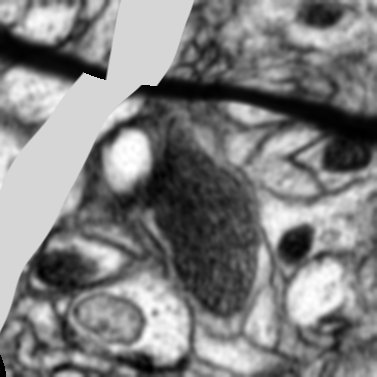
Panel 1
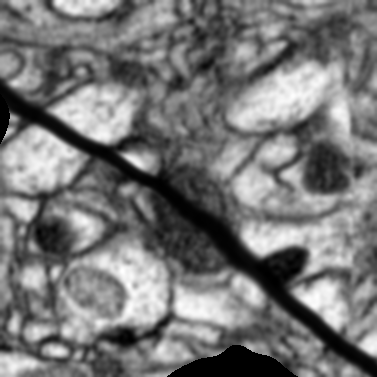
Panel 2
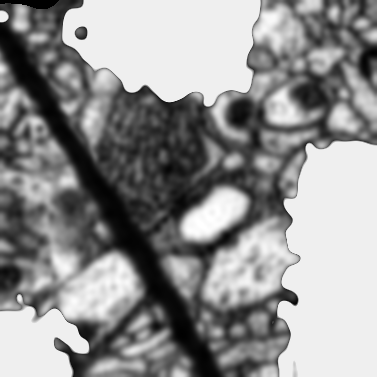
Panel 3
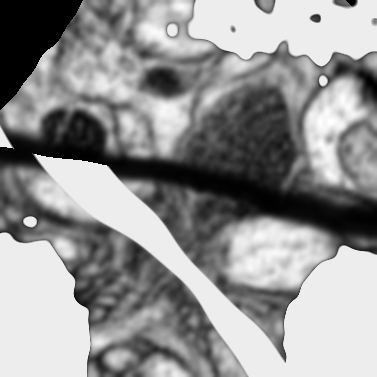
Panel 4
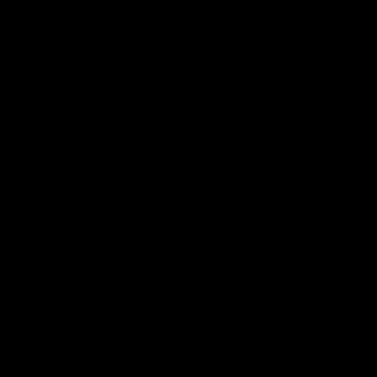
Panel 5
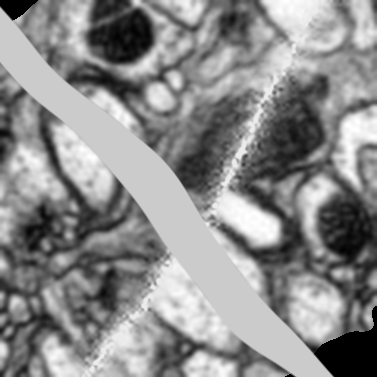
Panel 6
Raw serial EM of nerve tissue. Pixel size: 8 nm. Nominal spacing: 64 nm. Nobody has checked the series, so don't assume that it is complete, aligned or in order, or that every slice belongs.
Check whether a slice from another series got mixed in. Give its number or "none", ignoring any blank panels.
none

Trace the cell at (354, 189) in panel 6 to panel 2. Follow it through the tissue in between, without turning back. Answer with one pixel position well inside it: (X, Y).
(122, 257)

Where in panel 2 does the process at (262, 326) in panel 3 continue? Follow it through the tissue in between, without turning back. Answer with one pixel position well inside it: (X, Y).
(102, 70)

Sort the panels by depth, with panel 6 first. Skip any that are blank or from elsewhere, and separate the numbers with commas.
6, 4, 1, 2, 3

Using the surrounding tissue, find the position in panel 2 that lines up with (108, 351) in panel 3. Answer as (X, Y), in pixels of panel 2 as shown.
(303, 27)

